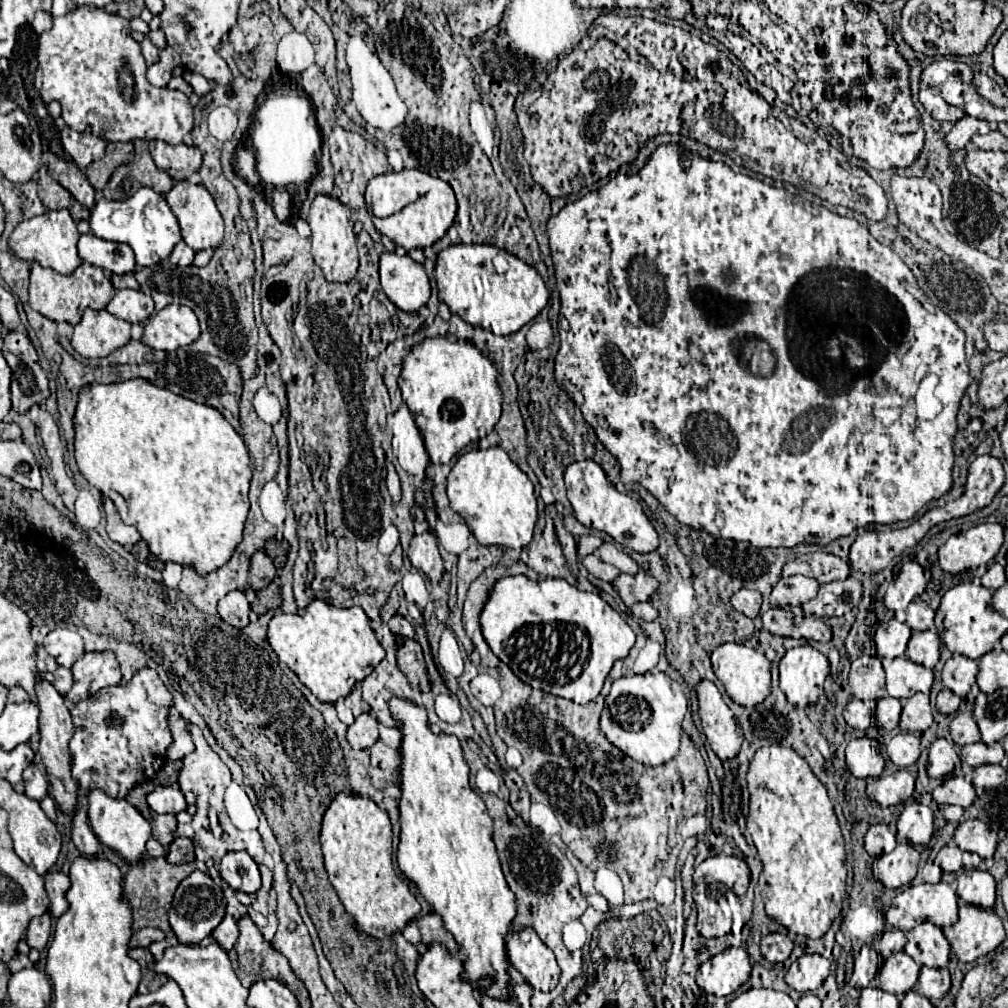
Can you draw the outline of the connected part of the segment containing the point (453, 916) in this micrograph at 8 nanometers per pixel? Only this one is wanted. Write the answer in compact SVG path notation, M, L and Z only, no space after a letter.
M390 698L390 714L402 732L400 744L400 768L398 784L402 790L400 798L400 844L398 844L398 868L412 880L426 902L444 918L446 930L450 930L460 944L460 952L468 956L464 962L464 978L478 980L480 976L492 976L496 982L486 990L488 996L508 998L510 978L508 978L508 958L504 950L504 936L512 918L516 916L514 894L506 884L502 874L496 846L492 840L492 818L482 802L482 798L470 788L468 776L470 768L464 760L462 746L458 738L448 734L434 734L428 726L426 708L410 702L406 698Z

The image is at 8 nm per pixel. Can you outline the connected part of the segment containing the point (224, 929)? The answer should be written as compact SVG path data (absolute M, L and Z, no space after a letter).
M226 914L224 920L218 924L218 928L214 928L212 936L216 938L216 942L224 950L230 950L236 944L236 940L238 940L238 924L236 924L236 920L230 914Z

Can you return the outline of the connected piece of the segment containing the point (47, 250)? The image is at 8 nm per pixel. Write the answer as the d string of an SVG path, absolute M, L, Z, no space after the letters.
M48 210L40 216L20 222L14 228L14 232L10 234L8 248L20 260L38 262L42 268L52 268L60 274L72 274L82 264L78 250L76 250L78 238L80 238L80 234L78 234L76 224L68 210Z

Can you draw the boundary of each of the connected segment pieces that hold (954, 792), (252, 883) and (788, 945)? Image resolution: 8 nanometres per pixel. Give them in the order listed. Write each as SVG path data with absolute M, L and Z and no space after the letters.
M946 776L942 784L934 788L934 800L938 804L958 804L968 808L976 800L976 792L972 782L964 776Z
M228 852L220 864L220 876L230 888L246 894L254 894L260 888L260 872L248 852Z
M776 932L776 934L764 936L760 948L762 948L764 958L766 958L768 962L776 964L776 962L784 962L784 960L792 954L794 944L792 944L792 940L790 940L786 934L778 934L778 932Z

